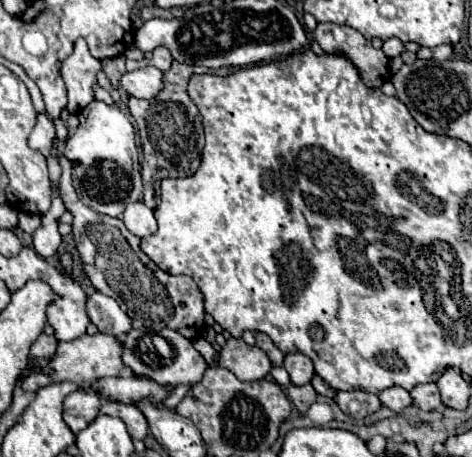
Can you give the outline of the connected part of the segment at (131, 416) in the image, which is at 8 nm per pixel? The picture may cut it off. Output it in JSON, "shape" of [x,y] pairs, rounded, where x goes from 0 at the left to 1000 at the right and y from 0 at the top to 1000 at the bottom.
{"shape":[[[218,877],[214,904],[261,917],[261,926],[269,930],[269,943],[282,961],[307,961],[307,952],[316,947],[311,917],[286,886],[265,886],[265,882],[248,882],[248,877]]]}

